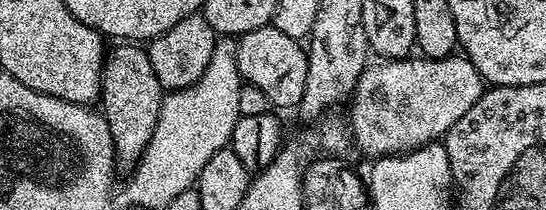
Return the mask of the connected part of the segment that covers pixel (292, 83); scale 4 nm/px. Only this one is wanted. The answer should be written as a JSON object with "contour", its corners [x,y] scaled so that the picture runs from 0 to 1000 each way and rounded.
{"contour":[[[498,114],[467,133],[467,152],[440,167],[434,200],[434,319],[443,376],[454,405],[476,419],[502,510],[533,505],[544,514],[555,471],[560,414],[564,267],[560,224],[546,186],[511,152]]]}

